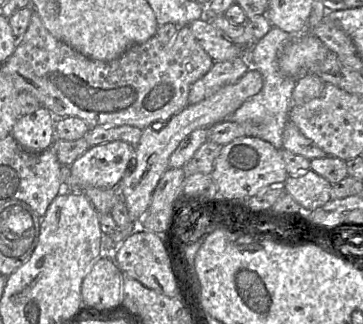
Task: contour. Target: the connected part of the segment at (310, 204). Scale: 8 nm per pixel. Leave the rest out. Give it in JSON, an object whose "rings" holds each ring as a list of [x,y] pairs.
{"rings":[[[313,170],[288,176],[285,192],[290,194],[307,211],[324,206],[331,200],[333,184]]]}

